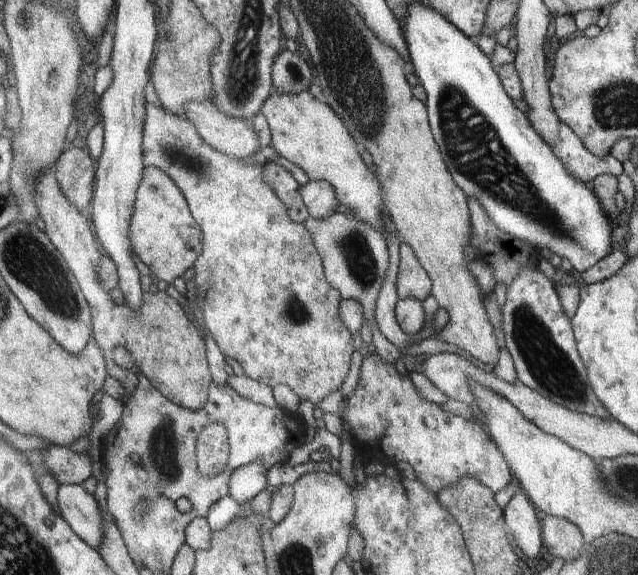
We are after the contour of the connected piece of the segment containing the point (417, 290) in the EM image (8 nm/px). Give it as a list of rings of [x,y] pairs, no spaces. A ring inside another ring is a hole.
[[[403,242],[401,252],[403,256],[398,284],[401,299],[418,298],[426,301],[434,293],[432,276],[408,242]]]

